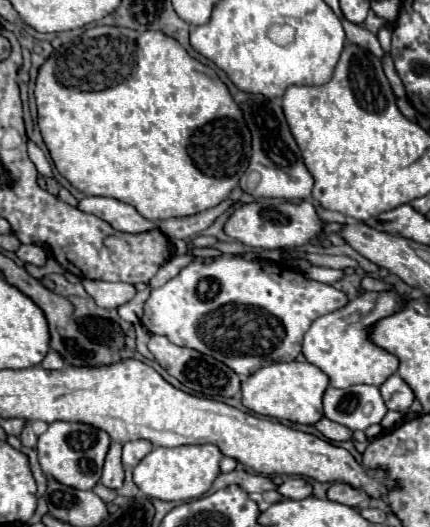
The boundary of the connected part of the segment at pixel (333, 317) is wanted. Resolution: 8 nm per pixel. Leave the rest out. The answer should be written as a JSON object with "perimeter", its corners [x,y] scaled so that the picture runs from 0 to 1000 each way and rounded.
{"perimeter":[[[923,550],[849,554],[816,569],[807,581],[798,581],[793,588],[737,603],[705,645],[705,672],[714,687],[747,698],[765,713],[774,736],[798,738],[821,729],[886,732],[909,710],[923,706],[928,683],[909,668],[863,649],[863,622],[881,607],[928,592],[942,581],[942,573],[947,573],[942,562],[928,558]]]}

